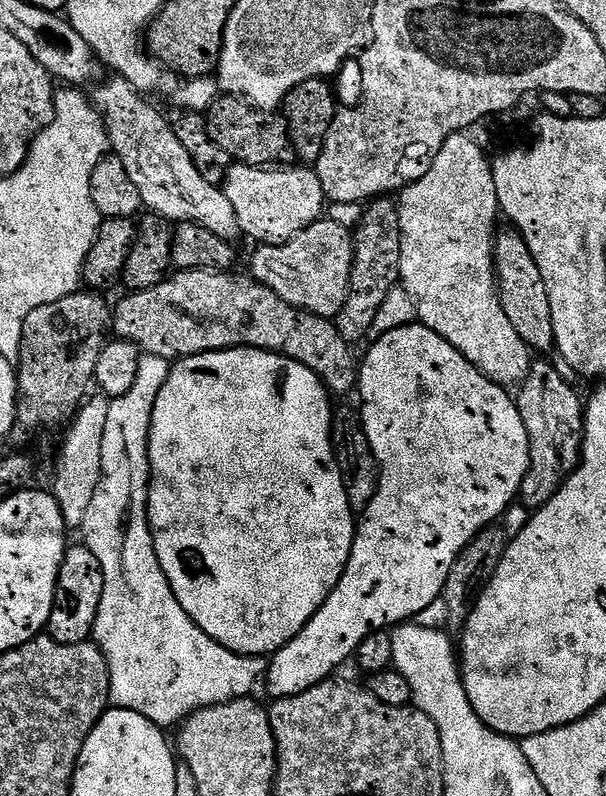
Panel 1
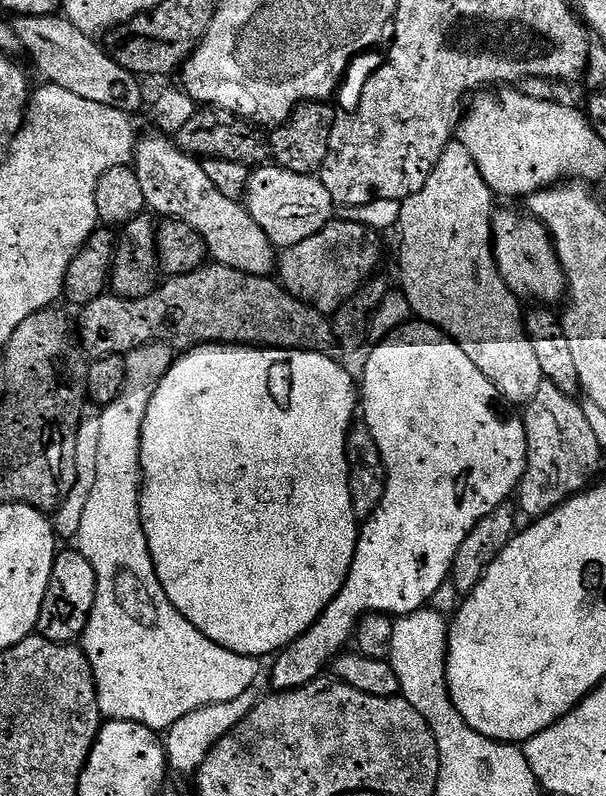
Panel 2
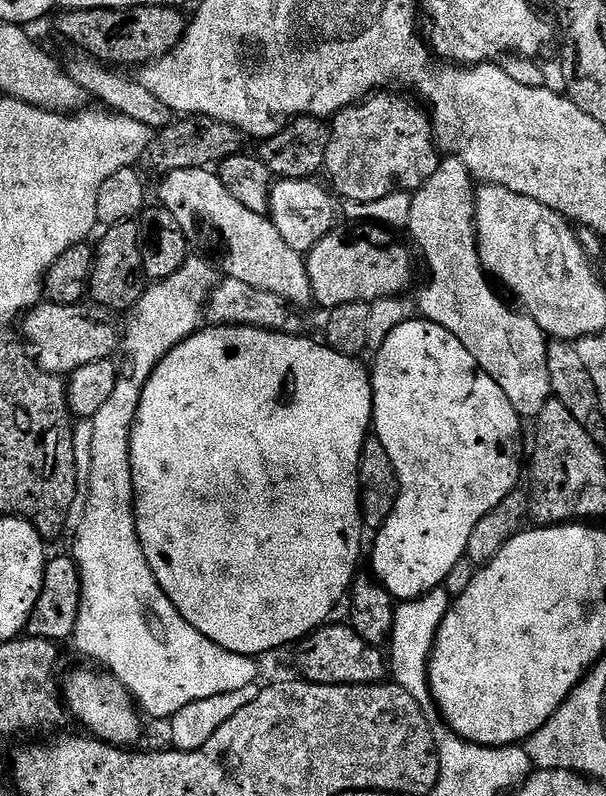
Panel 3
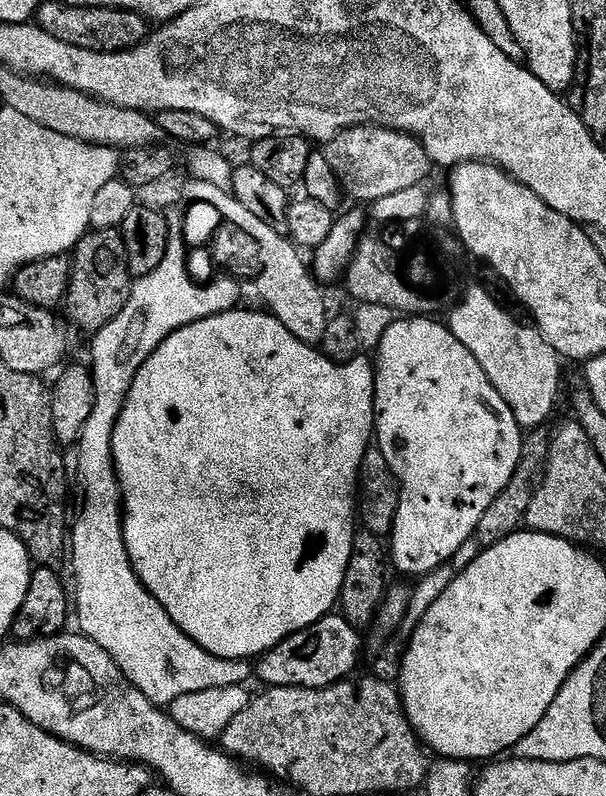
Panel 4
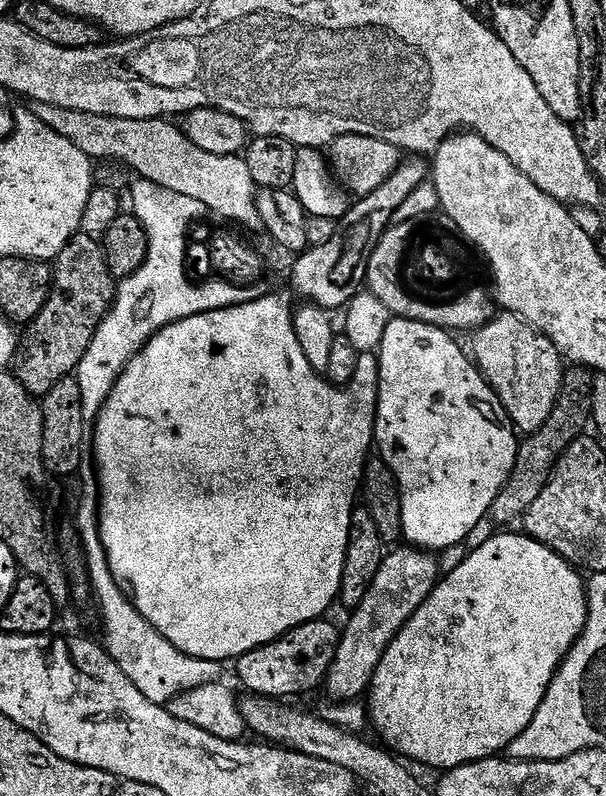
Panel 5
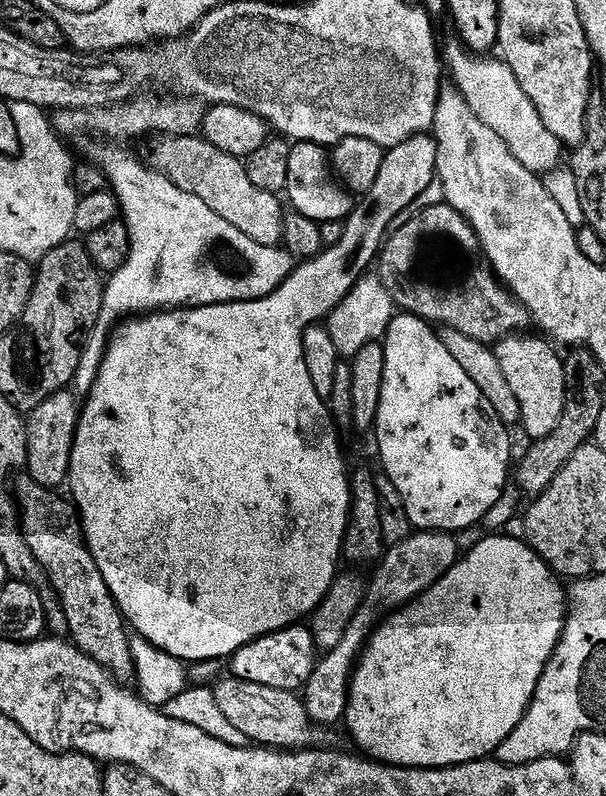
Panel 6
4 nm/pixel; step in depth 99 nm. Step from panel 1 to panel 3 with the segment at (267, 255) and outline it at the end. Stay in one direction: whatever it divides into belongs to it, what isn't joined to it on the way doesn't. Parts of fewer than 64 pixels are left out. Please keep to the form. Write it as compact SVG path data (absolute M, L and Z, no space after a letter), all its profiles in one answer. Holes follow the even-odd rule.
M372 222L355 223L349 228L333 227L322 242L306 253L312 298L324 310L343 304L371 304L387 296L403 297L404 291L412 284L413 253L408 253L400 244L390 245L388 252L384 248L376 249L377 225Z

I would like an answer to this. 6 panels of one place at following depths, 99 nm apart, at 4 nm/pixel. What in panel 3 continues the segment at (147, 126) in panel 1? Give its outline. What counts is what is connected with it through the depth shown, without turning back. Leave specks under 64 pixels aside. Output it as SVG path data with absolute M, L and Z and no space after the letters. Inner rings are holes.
M207 168L194 170L174 170L163 177L160 184L159 203L178 218L184 233L190 238L196 237L198 222L206 222L210 228L220 228L220 236L224 236L224 244L228 244L228 269L223 275L229 280L246 282L258 290L266 290L270 294L278 294L285 305L301 310L313 303L312 287L308 277L308 266L305 257L294 250L294 246L286 243L286 238L278 234L271 219L262 214L254 214L254 210L246 210L226 186L222 186L219 175Z

